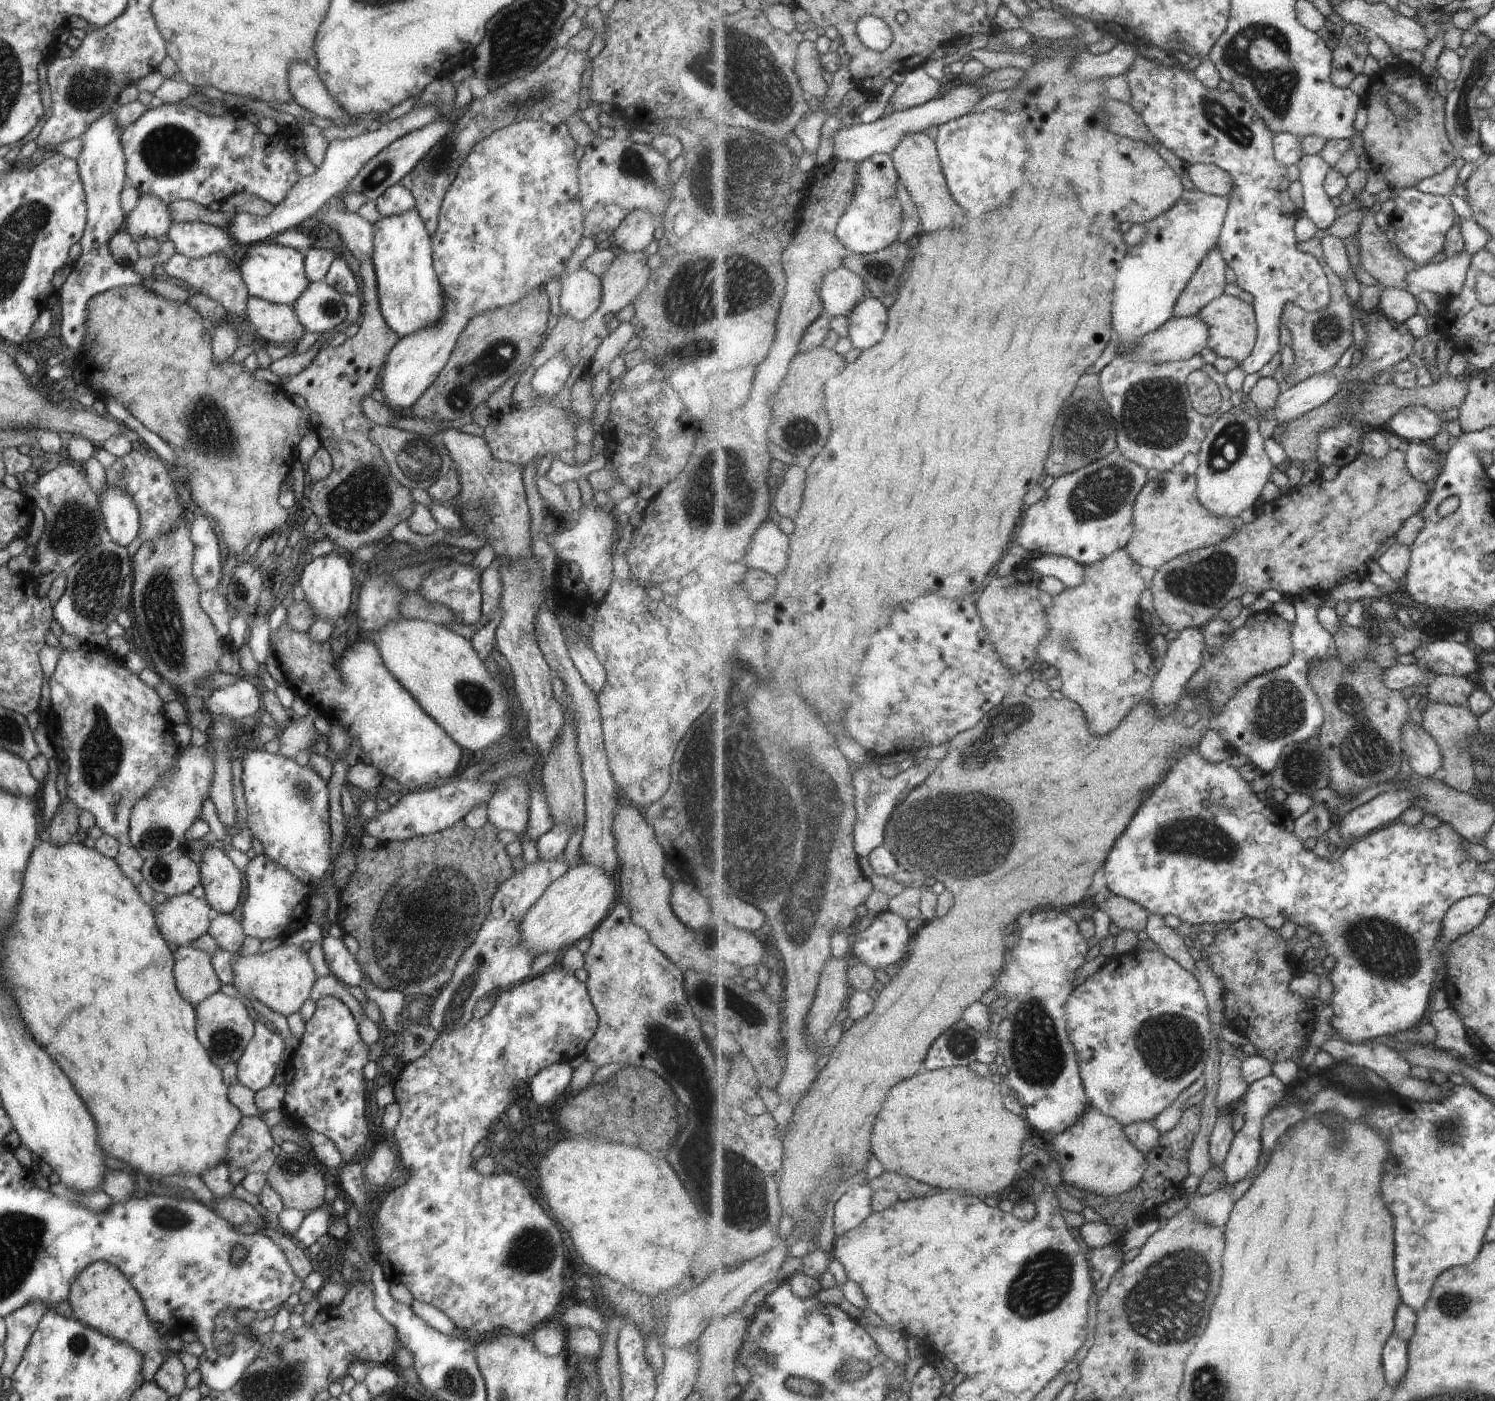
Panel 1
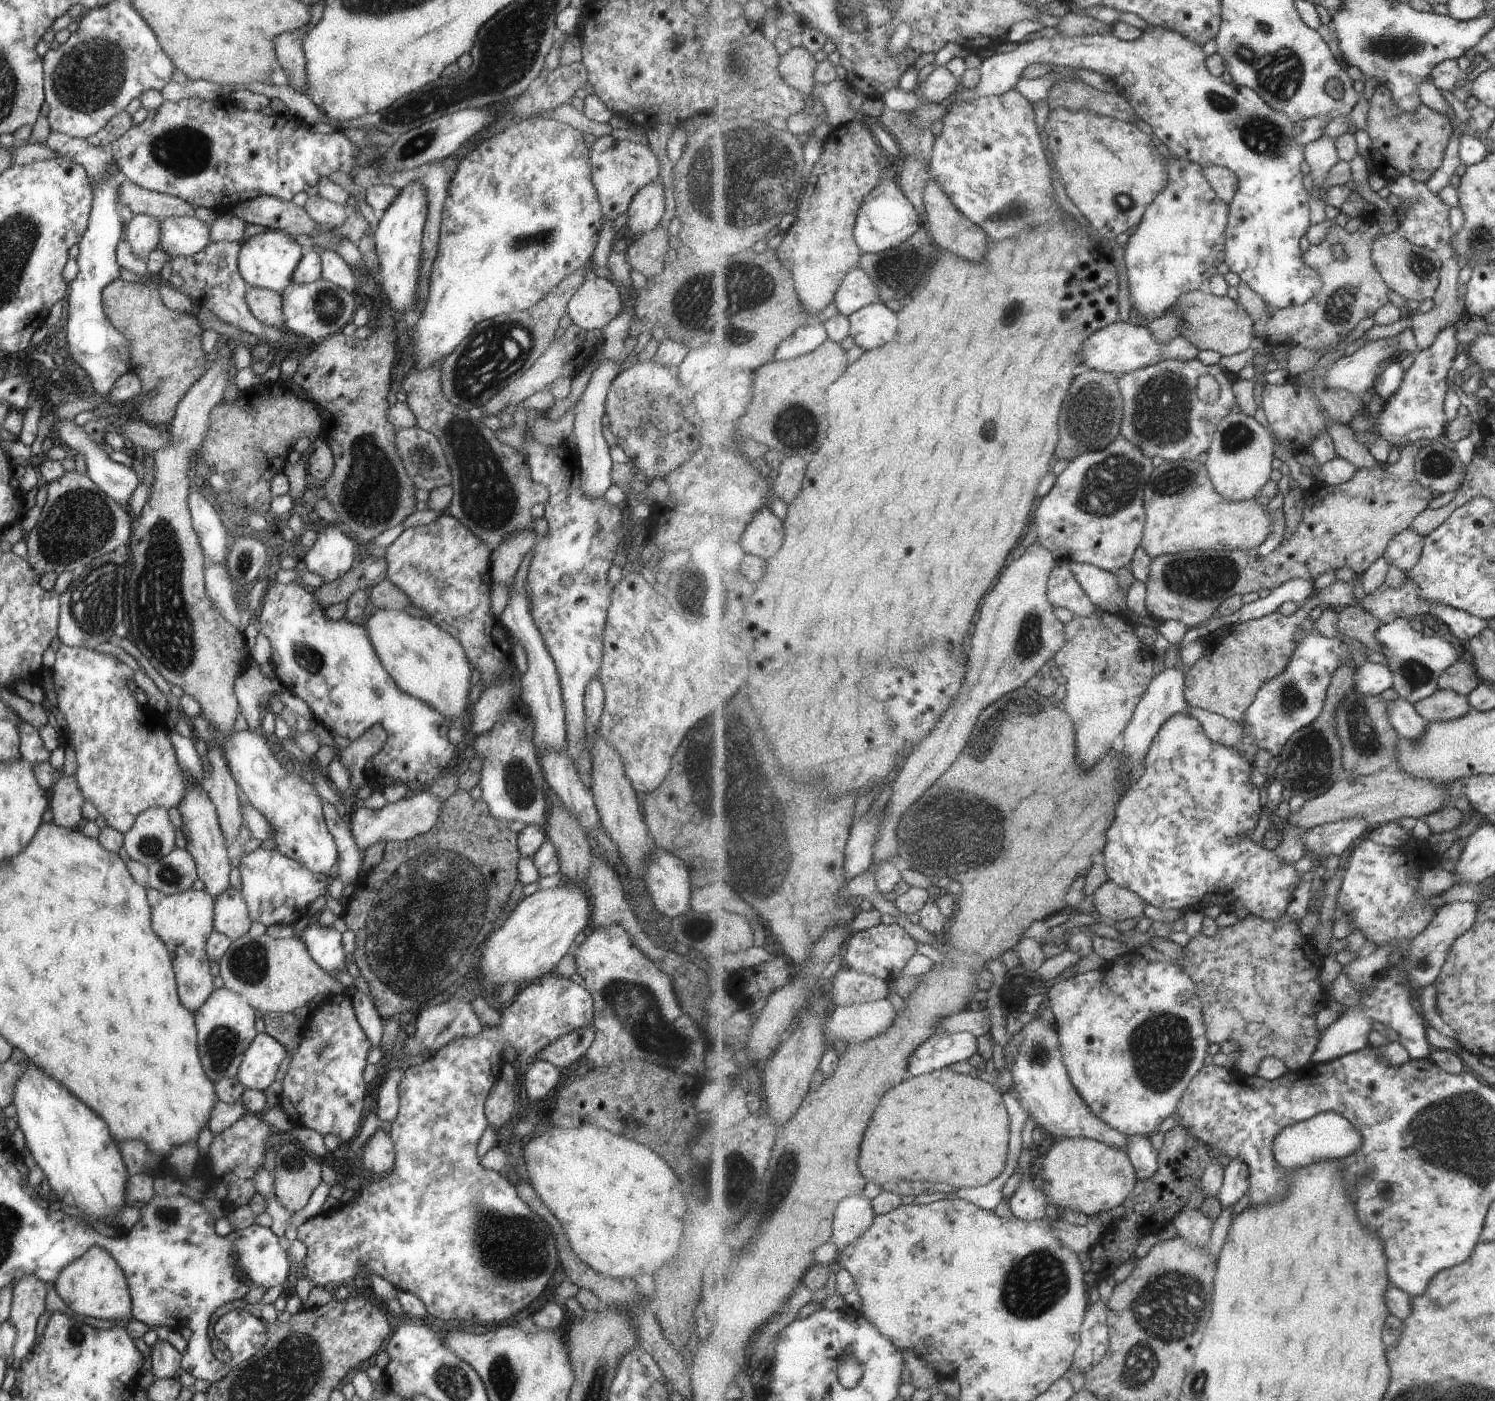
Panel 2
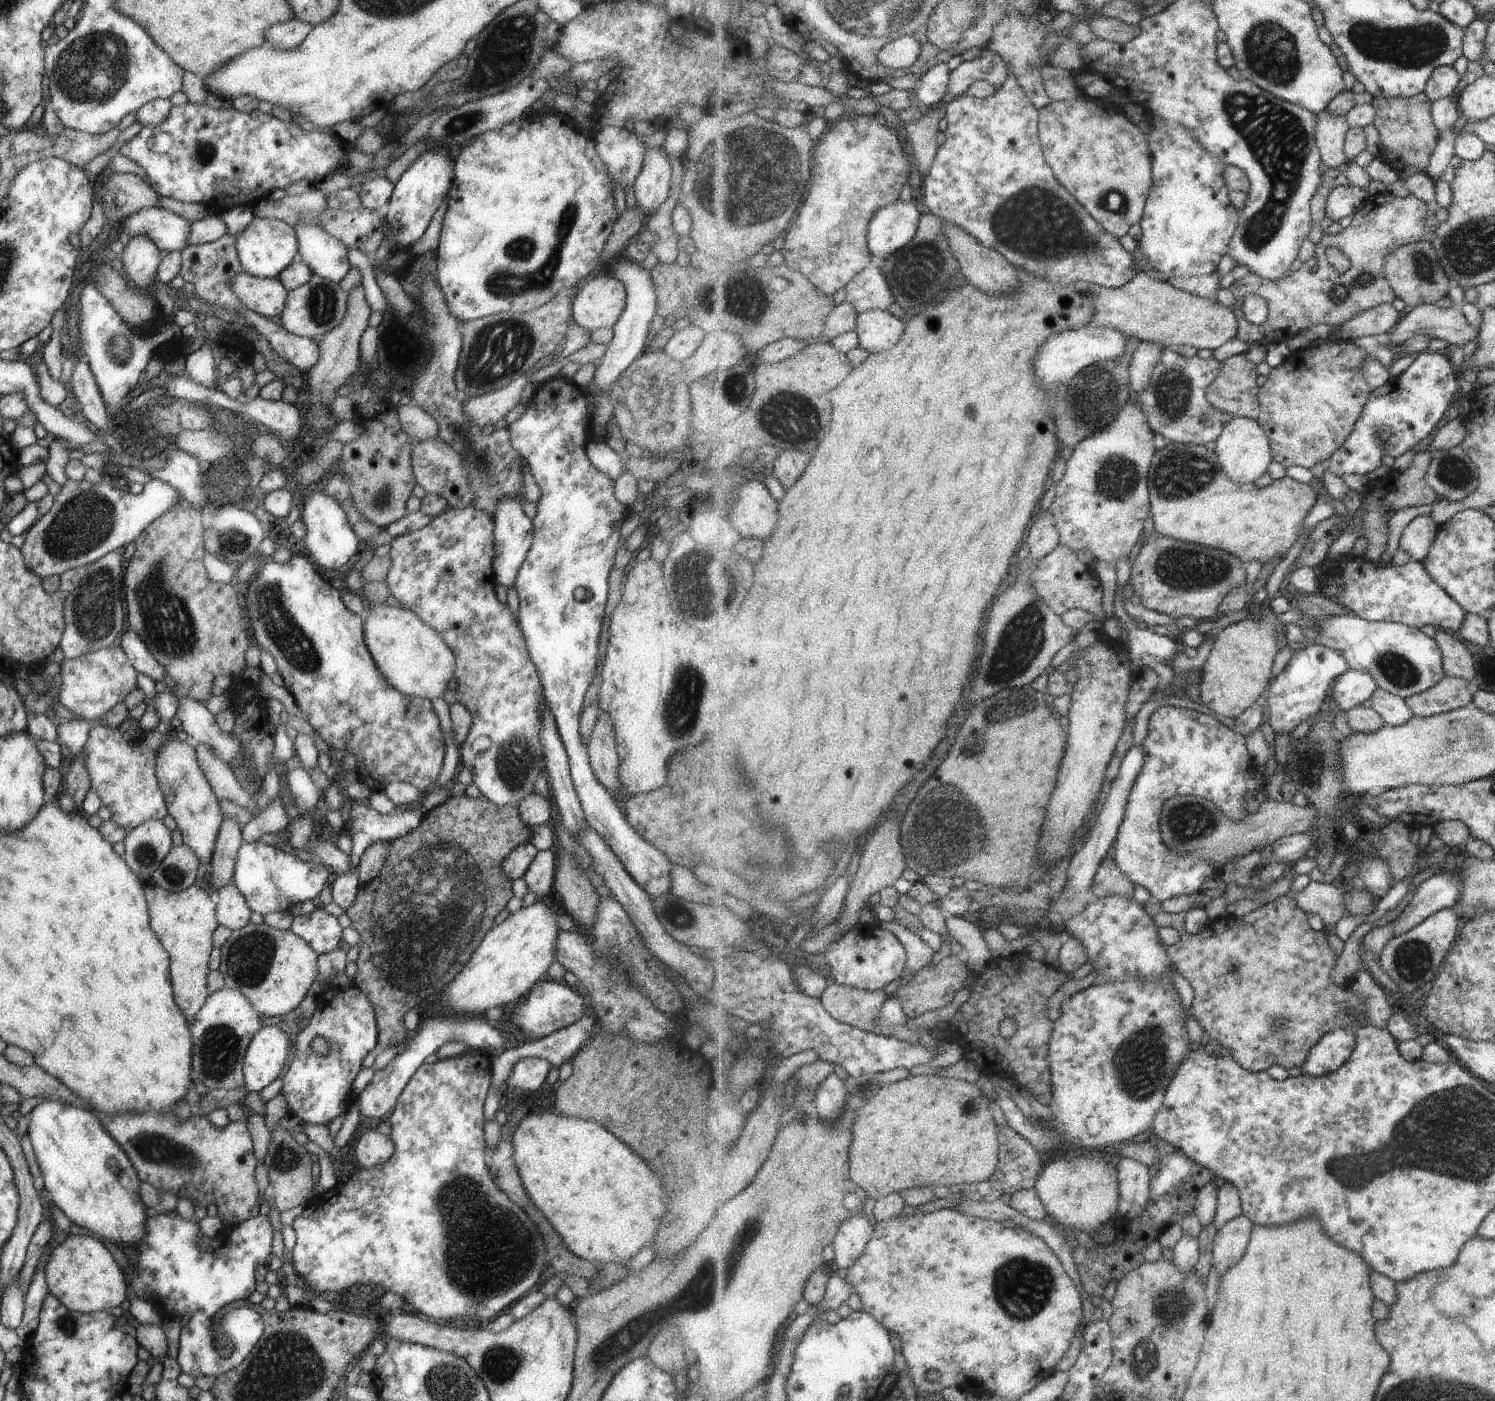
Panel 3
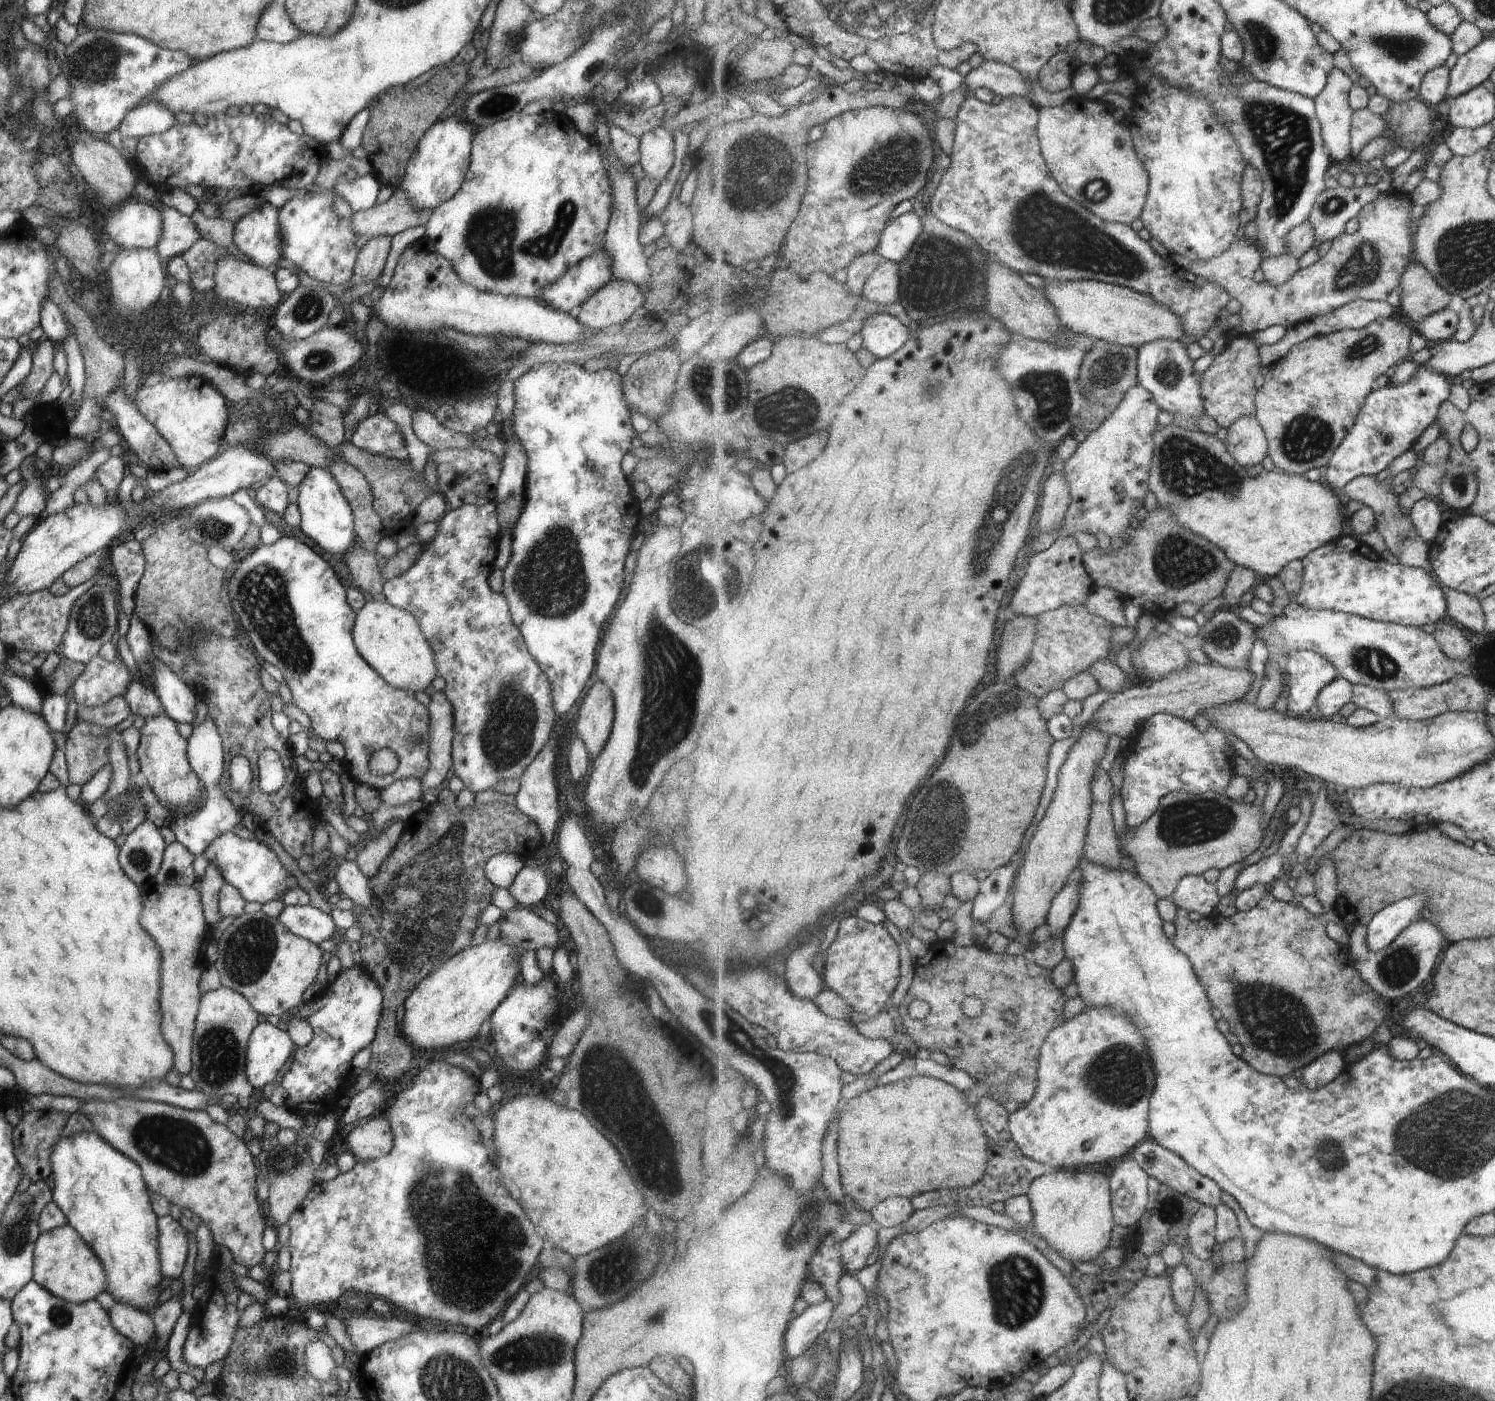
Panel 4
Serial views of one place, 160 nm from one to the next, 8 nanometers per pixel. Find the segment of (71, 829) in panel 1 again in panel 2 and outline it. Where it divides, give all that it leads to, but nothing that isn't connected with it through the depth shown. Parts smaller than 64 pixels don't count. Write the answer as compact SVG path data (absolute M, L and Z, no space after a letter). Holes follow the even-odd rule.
M62 774L52 786L52 821L57 826L75 829L77 821L82 817L82 804L85 798L81 794L74 775Z

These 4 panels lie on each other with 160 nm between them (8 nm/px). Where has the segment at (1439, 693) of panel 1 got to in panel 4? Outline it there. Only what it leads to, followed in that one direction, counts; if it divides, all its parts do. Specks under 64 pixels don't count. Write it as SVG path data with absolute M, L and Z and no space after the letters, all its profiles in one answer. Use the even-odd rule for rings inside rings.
M1448 618L1437 621L1433 632L1441 648L1452 658L1467 660L1473 652L1471 642L1463 634L1461 626Z

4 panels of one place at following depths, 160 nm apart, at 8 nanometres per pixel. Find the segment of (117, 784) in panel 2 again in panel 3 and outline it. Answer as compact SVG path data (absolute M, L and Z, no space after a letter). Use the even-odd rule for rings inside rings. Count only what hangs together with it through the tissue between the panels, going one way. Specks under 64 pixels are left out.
M120 646L108 647L88 652L74 659L63 659L60 663L61 688L58 703L70 710L77 719L98 720L115 704L122 702L128 692L137 688L136 670L128 662ZM95 722L88 731L88 739L83 747L85 755L86 771L90 780L90 788L100 798L103 806L110 812L110 819L126 831L141 824L147 819L162 819L166 814L166 808L162 792L154 773L154 756L158 750L149 749L138 742L138 739L127 740L119 734L117 727L110 728Z

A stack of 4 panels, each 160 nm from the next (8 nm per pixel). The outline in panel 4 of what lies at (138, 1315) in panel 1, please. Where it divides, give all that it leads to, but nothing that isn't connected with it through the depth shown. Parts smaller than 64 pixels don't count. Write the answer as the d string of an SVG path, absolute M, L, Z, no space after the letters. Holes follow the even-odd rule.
M67 1223L41 1231L32 1250L32 1279L57 1298L70 1303L80 1303L95 1299L104 1291L105 1275L100 1261L90 1246Z

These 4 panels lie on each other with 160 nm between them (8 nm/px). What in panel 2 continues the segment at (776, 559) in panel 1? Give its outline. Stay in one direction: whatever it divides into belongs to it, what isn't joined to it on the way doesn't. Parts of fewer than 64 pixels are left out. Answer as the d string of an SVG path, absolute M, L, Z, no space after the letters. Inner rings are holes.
M770 506L763 507L743 533L737 553L751 553L767 561L783 544L786 535L784 523Z

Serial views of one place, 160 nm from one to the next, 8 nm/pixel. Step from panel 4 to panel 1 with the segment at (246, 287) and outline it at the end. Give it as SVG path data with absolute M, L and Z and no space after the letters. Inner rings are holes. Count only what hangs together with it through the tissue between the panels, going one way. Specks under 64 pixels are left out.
M251 295L246 300L246 318L252 324L257 340L262 343L279 345L281 342L295 342L305 333L291 306Z

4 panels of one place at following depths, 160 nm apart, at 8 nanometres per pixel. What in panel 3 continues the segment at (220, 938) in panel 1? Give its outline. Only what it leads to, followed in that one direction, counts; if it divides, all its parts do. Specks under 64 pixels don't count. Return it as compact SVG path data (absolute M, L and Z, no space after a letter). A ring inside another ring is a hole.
M233 884L222 886L216 892L217 903L214 911L218 924L231 930L245 926L245 923L249 922L252 912L243 895Z

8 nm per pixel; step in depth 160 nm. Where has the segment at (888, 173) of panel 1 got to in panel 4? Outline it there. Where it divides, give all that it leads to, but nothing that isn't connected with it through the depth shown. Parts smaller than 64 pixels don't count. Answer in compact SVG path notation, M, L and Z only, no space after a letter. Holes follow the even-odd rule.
M914 211L905 213L889 222L888 228L881 235L877 250L887 261L901 263L909 258L923 232L922 218Z

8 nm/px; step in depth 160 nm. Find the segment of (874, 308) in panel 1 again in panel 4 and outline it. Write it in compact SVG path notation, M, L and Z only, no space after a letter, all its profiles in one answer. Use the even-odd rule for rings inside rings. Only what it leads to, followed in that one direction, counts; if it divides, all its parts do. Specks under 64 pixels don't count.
M874 313L864 320L861 329L863 347L877 359L900 351L911 338L911 331L899 318L888 313Z

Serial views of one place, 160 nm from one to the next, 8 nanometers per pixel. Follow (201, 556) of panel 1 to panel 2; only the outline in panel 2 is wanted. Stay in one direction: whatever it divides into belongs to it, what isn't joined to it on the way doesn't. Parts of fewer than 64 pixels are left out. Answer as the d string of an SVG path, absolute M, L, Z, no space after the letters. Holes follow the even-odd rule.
M191 486L187 495L187 504L192 527L197 533L204 558L212 563L223 562L228 544L225 542L224 527L211 507L211 503L199 493L195 486Z

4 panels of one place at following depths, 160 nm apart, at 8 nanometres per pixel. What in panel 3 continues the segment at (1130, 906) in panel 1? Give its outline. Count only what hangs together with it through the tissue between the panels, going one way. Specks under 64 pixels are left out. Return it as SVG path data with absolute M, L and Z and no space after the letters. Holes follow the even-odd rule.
M1105 857L1096 874L1091 890L1095 897L1125 895L1132 897L1135 883L1132 878L1117 866L1114 858Z

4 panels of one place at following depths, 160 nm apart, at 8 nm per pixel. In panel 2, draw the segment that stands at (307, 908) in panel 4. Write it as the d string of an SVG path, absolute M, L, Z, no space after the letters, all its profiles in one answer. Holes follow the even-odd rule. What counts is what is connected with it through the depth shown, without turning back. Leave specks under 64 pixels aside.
M312 919L297 936L305 943L309 956L327 974L345 968L349 957L343 951L341 933L332 925L319 925L316 919Z

